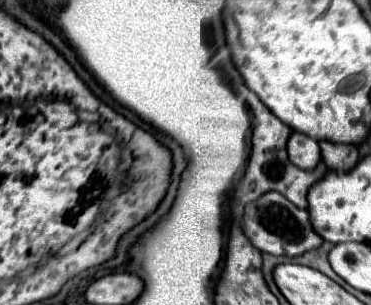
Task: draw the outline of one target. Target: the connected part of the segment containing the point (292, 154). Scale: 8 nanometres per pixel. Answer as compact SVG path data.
M294 132L288 138L288 158L294 166L300 166L302 170L312 170L320 162L318 142L314 138Z

